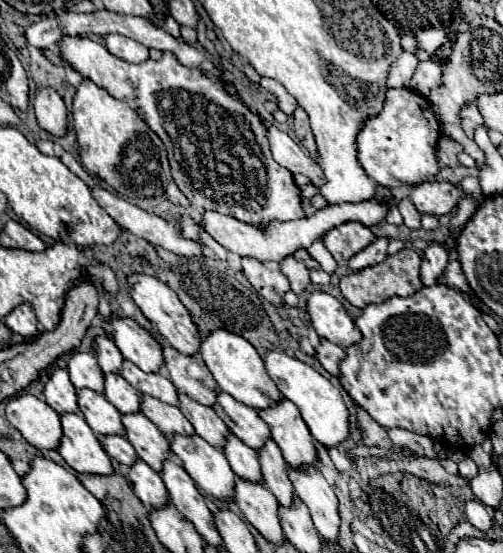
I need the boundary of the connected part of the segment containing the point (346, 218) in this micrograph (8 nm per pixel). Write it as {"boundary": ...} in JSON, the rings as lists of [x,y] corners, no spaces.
{"boundary":[[[391,196],[389,200],[381,200],[381,198],[373,198],[367,202],[359,202],[359,204],[337,204],[337,206],[325,206],[321,210],[317,210],[313,216],[307,218],[299,218],[299,220],[289,220],[289,222],[277,222],[271,220],[267,226],[257,226],[257,224],[247,224],[247,222],[239,222],[231,216],[225,214],[215,214],[215,212],[205,212],[203,214],[203,226],[205,230],[227,250],[239,254],[239,256],[249,256],[249,258],[257,258],[261,262],[271,262],[271,260],[281,260],[283,256],[289,256],[293,252],[297,252],[299,248],[309,248],[317,238],[321,238],[327,230],[337,228],[345,222],[359,222],[363,226],[375,226],[381,220],[385,220],[389,208],[397,206],[399,200],[395,196]]]}

